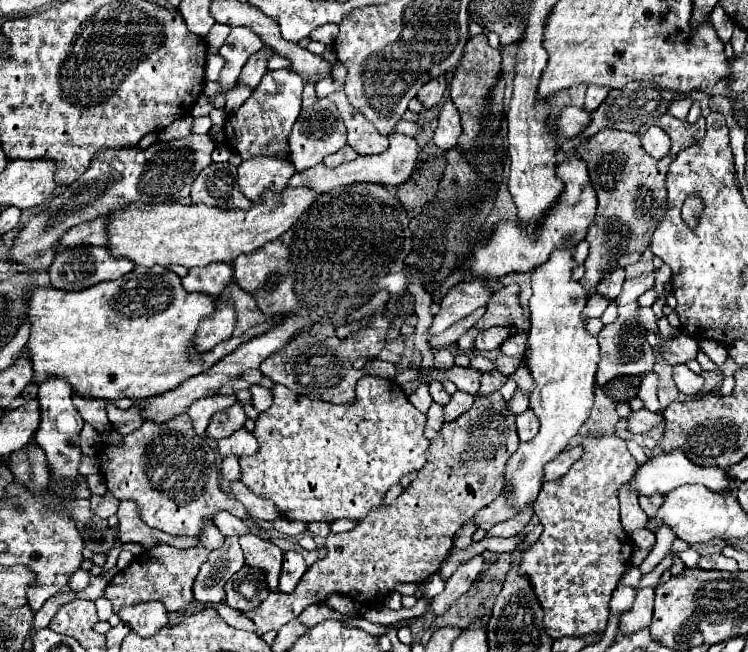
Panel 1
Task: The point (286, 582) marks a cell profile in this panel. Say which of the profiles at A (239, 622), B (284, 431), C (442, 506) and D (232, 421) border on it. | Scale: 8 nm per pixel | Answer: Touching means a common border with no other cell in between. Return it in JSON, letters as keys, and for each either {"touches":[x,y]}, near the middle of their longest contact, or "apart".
{"A":"apart","B":"apart","C":{"touches":[295,587]},"D":"apart"}

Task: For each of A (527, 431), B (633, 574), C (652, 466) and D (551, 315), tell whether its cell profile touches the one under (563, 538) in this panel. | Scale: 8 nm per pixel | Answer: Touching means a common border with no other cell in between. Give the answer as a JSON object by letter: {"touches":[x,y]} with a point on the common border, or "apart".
{"A":"apart","B":{"touches":[623,573]},"C":{"touches":[632,476]},"D":{"touches":[537,495]}}

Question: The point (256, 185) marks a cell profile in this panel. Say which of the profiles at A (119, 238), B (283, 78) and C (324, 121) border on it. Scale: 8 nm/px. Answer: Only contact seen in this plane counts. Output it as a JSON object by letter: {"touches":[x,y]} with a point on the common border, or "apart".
{"A":{"touches":[271,190]},"B":{"touches":[265,156]},"C":{"touches":[292,163]}}

